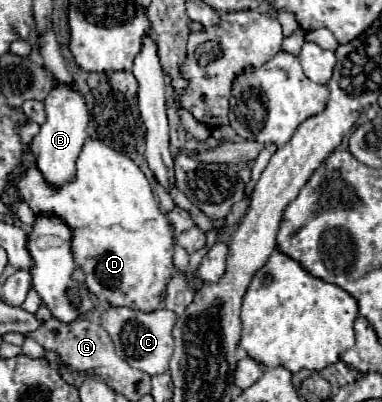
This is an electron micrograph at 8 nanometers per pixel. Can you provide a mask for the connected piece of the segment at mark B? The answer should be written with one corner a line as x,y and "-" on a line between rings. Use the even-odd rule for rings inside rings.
58,83
54,91
50,91
44,105
46,105
46,123
40,127
40,133
34,137
32,151
36,155
36,167
40,169
48,185
60,187
76,179
76,159
88,137
86,127
88,127
90,115
86,111
86,103
82,95
78,91
68,89
62,83

